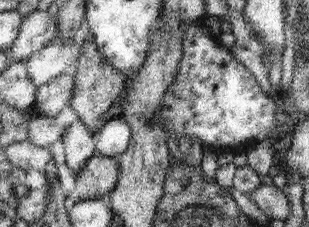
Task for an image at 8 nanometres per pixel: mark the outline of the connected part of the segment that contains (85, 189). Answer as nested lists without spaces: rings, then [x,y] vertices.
[[[95,155],[84,162],[75,175],[76,187],[69,193],[71,203],[97,199],[117,184],[119,163],[111,157]]]

